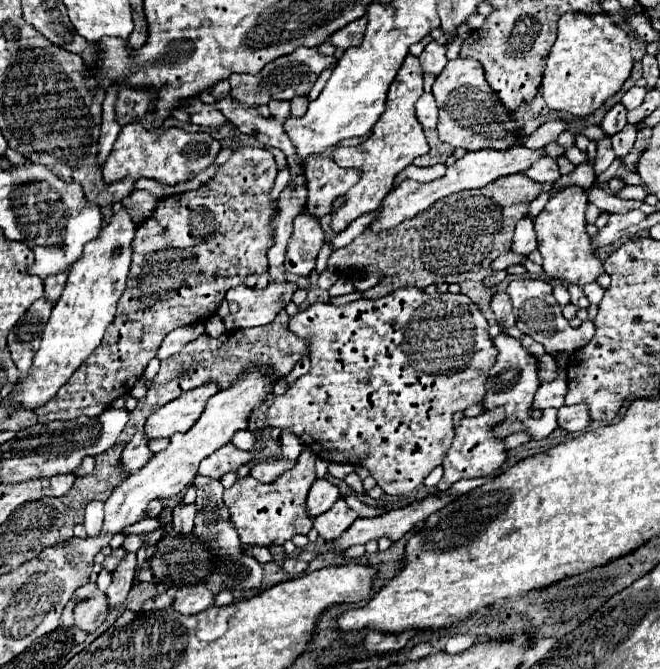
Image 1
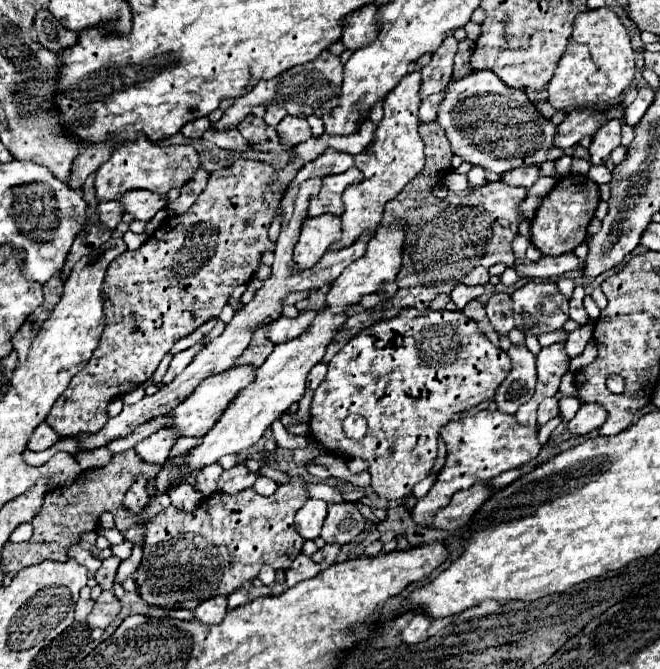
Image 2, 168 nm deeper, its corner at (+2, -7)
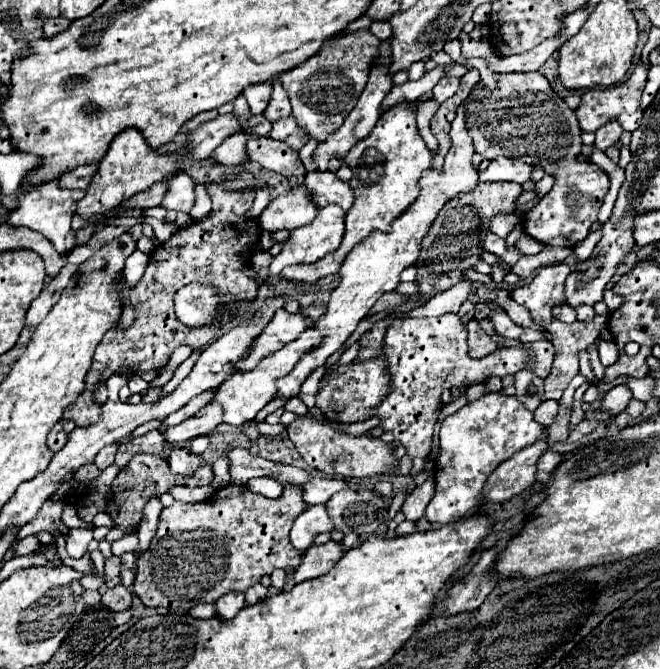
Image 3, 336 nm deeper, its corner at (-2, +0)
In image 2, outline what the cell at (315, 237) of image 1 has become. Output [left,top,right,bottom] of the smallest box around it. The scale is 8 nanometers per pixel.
[297,214,339,268]

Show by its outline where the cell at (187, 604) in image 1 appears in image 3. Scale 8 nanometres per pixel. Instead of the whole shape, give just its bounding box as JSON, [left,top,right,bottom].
[217,593,245,619]

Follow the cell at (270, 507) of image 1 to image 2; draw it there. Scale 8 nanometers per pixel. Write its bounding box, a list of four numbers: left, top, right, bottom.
[135,476,307,610]

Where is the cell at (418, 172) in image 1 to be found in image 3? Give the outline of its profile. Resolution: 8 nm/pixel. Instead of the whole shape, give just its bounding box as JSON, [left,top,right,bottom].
[479,157,533,183]

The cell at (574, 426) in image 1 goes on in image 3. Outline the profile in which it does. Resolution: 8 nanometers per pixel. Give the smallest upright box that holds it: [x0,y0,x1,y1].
[601,385,631,415]

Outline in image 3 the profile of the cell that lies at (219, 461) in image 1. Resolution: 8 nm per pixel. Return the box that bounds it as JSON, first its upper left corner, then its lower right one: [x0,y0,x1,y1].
[107,453,213,531]

